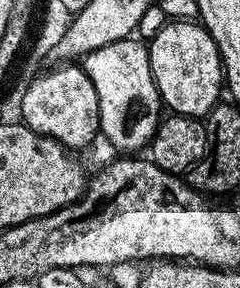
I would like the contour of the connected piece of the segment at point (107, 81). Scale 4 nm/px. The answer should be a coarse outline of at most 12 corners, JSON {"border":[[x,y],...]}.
{"border":[[133,36],[85,55],[103,138],[144,151],[163,103],[148,45]]}

